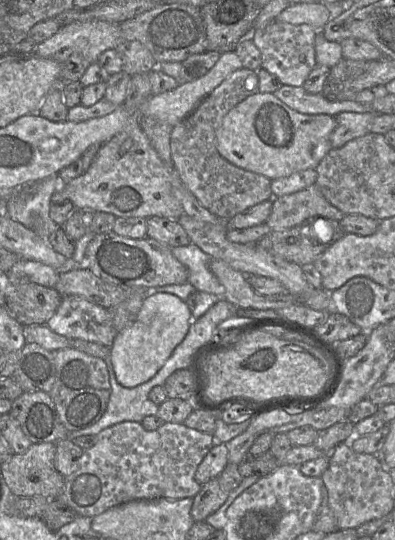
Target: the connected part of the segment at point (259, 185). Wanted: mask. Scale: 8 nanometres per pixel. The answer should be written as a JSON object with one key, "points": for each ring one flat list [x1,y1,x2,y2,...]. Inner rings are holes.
{"points":[[238,69,203,99,190,115,174,125,171,132,174,168,200,204,221,219,230,219,273,198,270,179,233,165,223,158,216,148,216,131,225,115,238,103,258,92,257,70]]}

